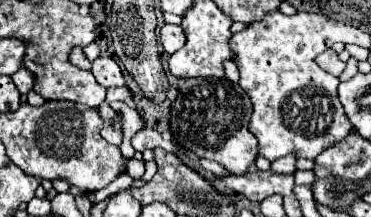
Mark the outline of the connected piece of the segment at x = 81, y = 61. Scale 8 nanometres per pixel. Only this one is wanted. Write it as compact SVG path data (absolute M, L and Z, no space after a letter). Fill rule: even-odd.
M79 46L71 48L71 52L69 52L69 62L71 62L73 66L81 68L81 70L91 70L91 62L85 58L85 54L83 54L83 50L81 50Z

